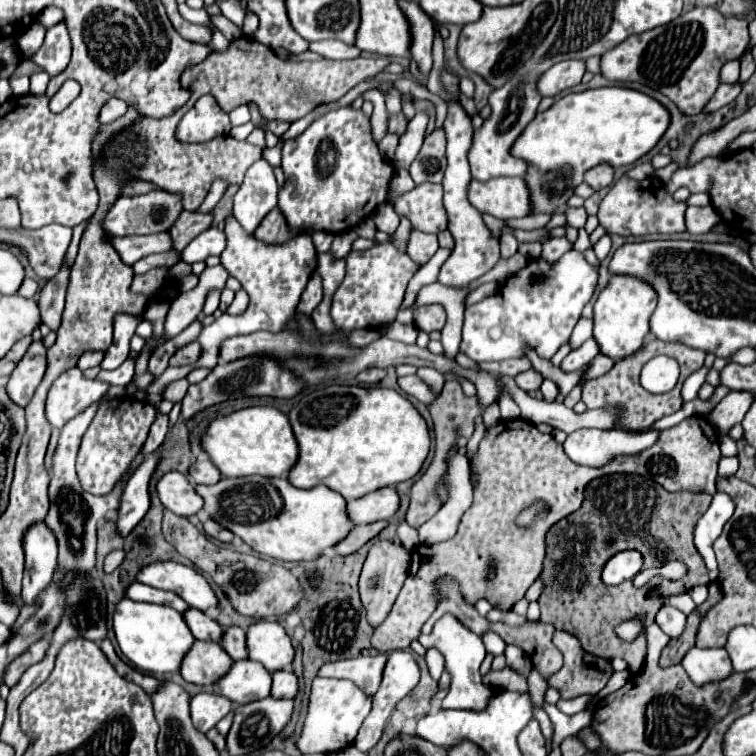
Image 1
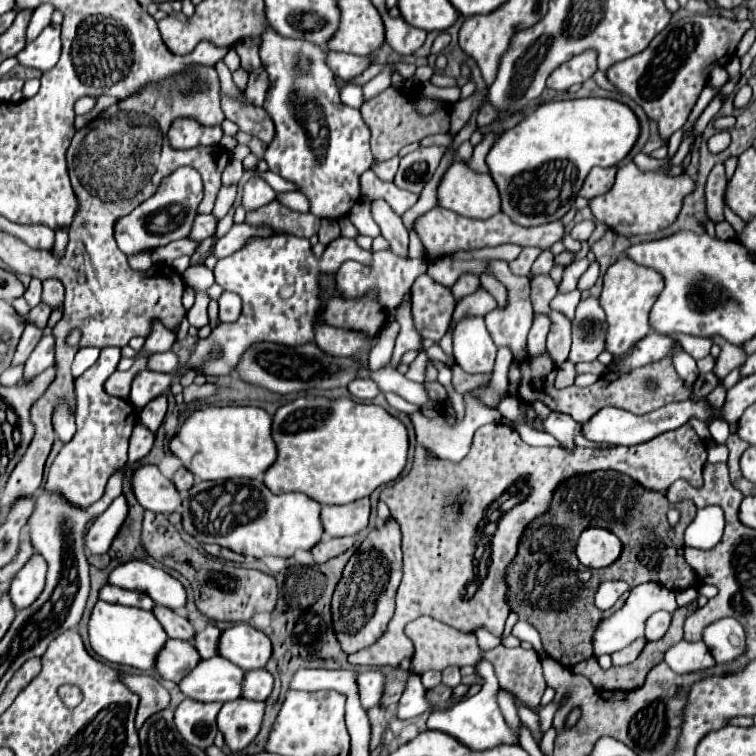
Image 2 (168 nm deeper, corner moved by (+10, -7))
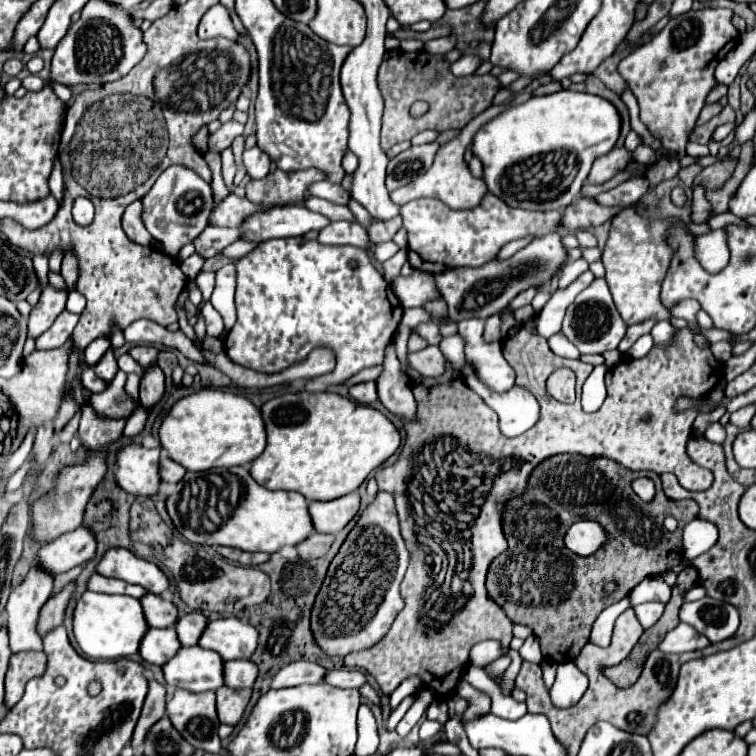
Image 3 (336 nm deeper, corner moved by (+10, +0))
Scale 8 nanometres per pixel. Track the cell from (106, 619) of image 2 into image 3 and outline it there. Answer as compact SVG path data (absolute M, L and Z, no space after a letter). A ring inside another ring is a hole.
M86 591L74 609L76 641L82 653L92 659L120 659L136 655L148 629L150 625L146 625L140 601L128 595L102 595Z

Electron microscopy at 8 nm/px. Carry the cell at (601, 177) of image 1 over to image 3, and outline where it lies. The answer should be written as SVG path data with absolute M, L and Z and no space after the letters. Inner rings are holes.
M614 147L610 153L606 153L594 161L592 171L588 175L588 183L600 185L600 183L610 181L618 171L622 171L628 165L630 159L632 159L630 151L626 151L624 147L622 149Z

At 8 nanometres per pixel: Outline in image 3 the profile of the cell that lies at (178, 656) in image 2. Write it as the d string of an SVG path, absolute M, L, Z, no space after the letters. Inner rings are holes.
M150 629L140 643L140 655L152 665L164 665L180 649L174 629Z

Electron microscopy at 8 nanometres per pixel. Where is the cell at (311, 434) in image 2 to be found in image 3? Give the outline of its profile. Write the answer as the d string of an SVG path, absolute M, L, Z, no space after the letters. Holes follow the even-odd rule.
M286 393L264 403L262 415L266 423L266 435L270 437L264 453L252 461L252 477L266 489L298 491L308 501L332 501L348 495L350 491L356 491L374 469L378 469L398 451L402 443L400 431L384 413L336 393Z

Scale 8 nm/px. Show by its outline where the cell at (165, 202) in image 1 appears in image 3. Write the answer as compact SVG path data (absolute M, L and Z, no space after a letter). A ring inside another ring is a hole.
M172 165L156 179L148 195L142 197L142 221L148 233L162 245L164 253L176 257L182 245L192 243L194 237L202 233L212 207L214 201L210 185L192 169L186 169L184 165Z

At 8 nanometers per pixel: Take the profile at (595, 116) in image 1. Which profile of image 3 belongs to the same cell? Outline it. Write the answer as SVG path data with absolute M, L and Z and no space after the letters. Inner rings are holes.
M562 89L552 95L530 97L526 103L510 107L508 111L482 125L472 139L472 151L484 165L484 181L488 185L488 191L502 199L506 205L528 211L564 211L566 205L576 201L580 187L588 177L592 161L614 149L620 137L620 127L620 113L608 99L592 93Z

